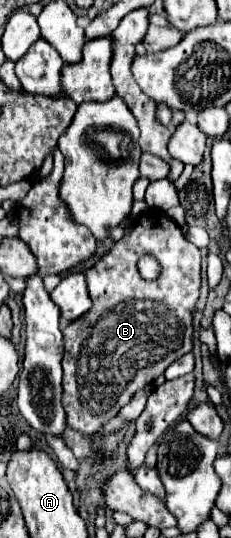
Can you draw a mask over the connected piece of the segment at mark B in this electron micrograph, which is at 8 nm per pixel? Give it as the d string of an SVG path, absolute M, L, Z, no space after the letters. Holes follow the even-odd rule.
M150 209L136 219L132 231L114 243L98 263L82 271L88 281L92 307L62 329L62 407L66 411L66 421L74 431L82 435L98 433L110 419L118 415L118 411L132 399L136 391L150 385L172 361L192 351L192 311L200 291L200 265L200 249L184 237L176 221L172 221L164 211ZM146 253L156 257L160 263L160 275L152 281L144 279L138 271L138 259Z

